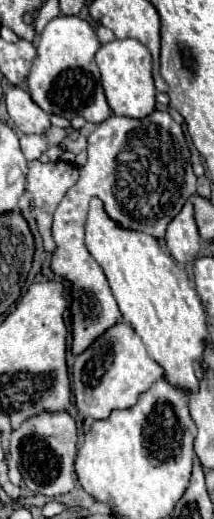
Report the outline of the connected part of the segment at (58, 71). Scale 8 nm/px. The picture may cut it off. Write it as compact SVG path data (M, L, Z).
M77 16L53 18L39 36L37 58L33 60L31 72L27 76L27 86L33 102L47 114L59 114L67 120L73 120L73 116L83 116L91 124L107 120L111 116L111 108L105 100L99 68L95 64L95 52L99 46L101 44L95 30L85 20Z

